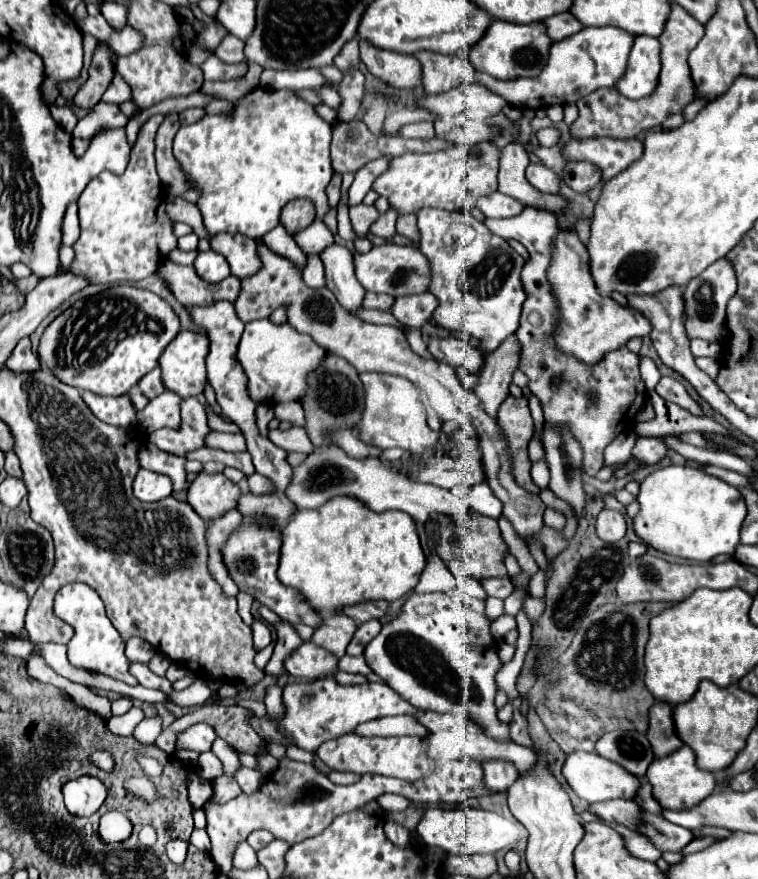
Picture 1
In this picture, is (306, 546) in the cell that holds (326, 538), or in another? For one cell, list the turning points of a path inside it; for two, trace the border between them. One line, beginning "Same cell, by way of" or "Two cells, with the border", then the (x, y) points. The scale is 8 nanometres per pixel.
Same cell, by way of (309, 532)

